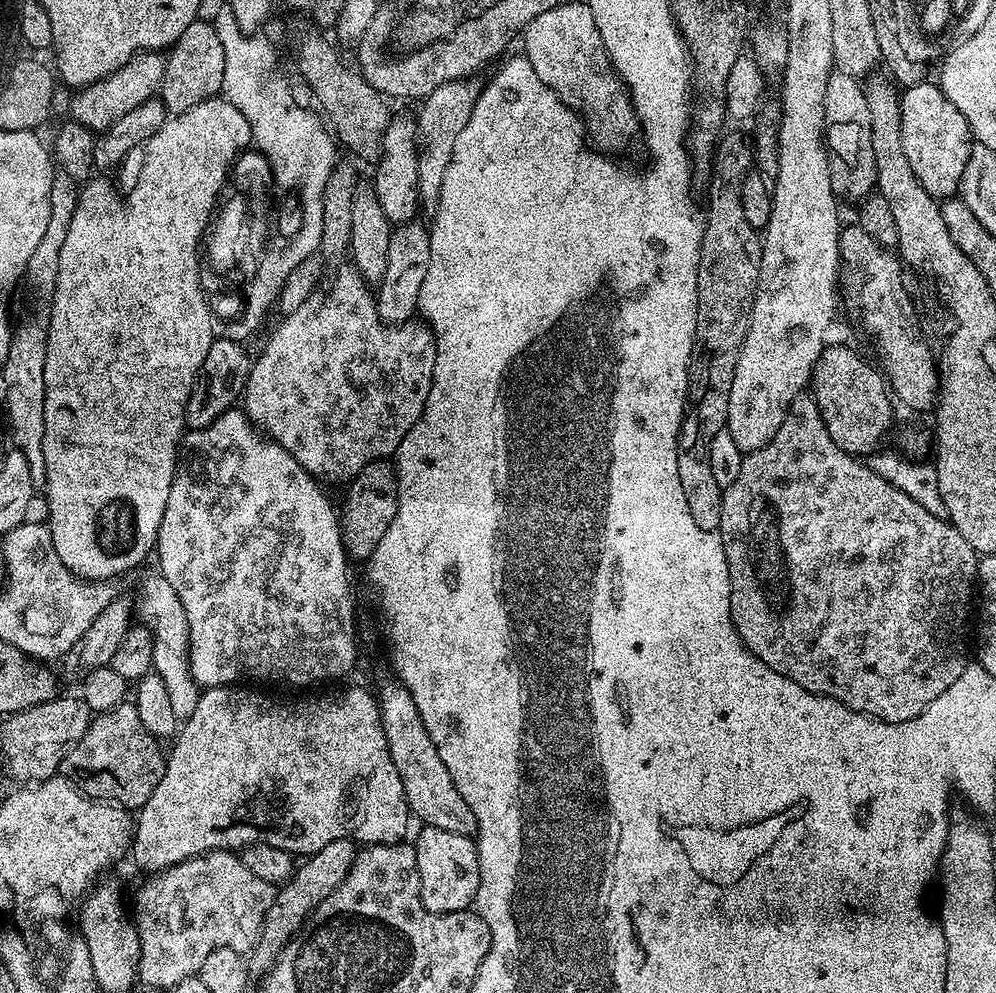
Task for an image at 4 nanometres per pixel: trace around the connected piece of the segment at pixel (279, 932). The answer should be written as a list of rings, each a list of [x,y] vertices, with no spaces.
[[[351,839],[330,842],[330,846],[322,846],[322,850],[307,857],[301,863],[304,865],[301,868],[299,865],[293,871],[292,879],[279,885],[274,902],[264,915],[260,936],[257,937],[256,945],[250,953],[250,968],[253,973],[267,973],[268,969],[275,964],[280,957],[280,952],[294,939],[297,931],[312,915],[314,909],[346,878],[346,874],[352,869],[357,851],[357,845]]]

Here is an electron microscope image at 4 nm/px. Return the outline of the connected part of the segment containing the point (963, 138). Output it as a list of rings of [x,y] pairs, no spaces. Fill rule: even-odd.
[[[939,83],[912,84],[899,93],[900,113],[902,114],[902,150],[906,150],[906,162],[918,174],[918,182],[926,186],[931,196],[943,202],[955,197],[960,190],[962,170],[966,170],[966,158],[970,158],[970,150],[974,137],[966,118],[946,98]]]

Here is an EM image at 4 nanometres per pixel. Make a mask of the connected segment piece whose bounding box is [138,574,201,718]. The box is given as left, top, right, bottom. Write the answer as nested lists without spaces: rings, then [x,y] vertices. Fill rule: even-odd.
[[[159,574],[148,576],[140,584],[140,604],[138,600],[138,616],[152,634],[152,667],[155,675],[166,682],[166,690],[170,693],[170,703],[174,706],[177,718],[186,718],[194,714],[196,703],[200,700],[201,689],[192,679],[190,662],[188,661],[188,623],[186,610],[182,610],[182,598]]]

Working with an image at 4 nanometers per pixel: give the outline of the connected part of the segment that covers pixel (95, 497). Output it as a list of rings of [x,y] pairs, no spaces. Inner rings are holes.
[[[223,98],[203,100],[198,102],[198,106],[169,118],[162,130],[158,130],[158,134],[154,134],[154,138],[143,145],[144,165],[136,176],[136,185],[133,186],[128,201],[120,200],[110,181],[95,178],[89,179],[79,189],[76,197],[74,218],[70,218],[70,231],[66,234],[66,243],[62,246],[61,257],[58,258],[56,289],[50,294],[52,316],[47,317],[44,407],[46,434],[42,434],[42,458],[48,479],[46,523],[52,535],[54,550],[58,550],[58,558],[62,558],[64,565],[73,574],[83,576],[85,580],[111,581],[112,576],[120,576],[123,572],[138,567],[147,556],[149,559],[156,547],[158,526],[162,522],[166,502],[170,502],[170,486],[174,482],[176,461],[186,431],[184,407],[188,405],[192,387],[196,385],[196,376],[200,373],[200,367],[204,364],[214,339],[212,312],[208,309],[209,297],[196,280],[196,260],[192,260],[192,252],[196,252],[196,232],[200,232],[200,224],[204,224],[208,208],[212,208],[212,196],[216,196],[216,188],[220,188],[220,172],[224,172],[224,164],[228,164],[228,159],[239,153],[244,141],[250,143],[250,136],[251,126],[231,102]]]

